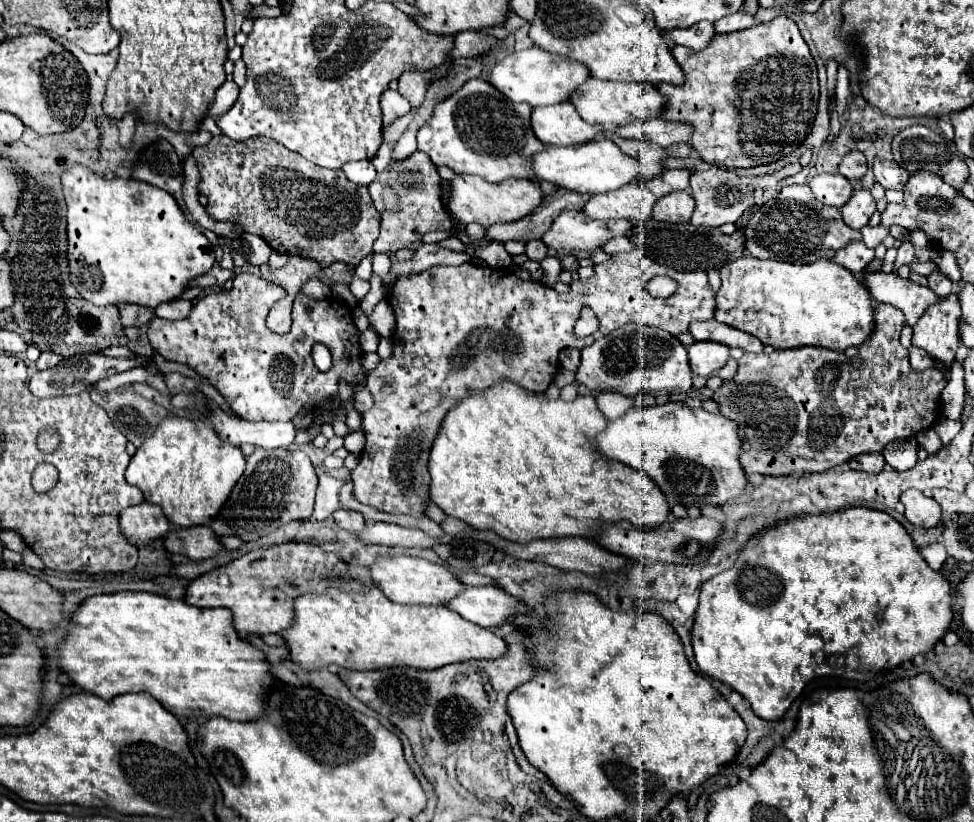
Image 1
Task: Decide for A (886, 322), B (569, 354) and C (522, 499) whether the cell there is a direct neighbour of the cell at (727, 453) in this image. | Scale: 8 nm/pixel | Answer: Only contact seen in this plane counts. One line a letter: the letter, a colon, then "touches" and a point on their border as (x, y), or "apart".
A: touches (741, 440)
B: apart
C: touches (631, 466)

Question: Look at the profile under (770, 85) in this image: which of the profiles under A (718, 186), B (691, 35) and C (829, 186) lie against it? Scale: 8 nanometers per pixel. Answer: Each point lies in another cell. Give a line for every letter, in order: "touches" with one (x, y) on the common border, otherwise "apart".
A: touches (722, 167)
B: touches (696, 49)
C: apart

